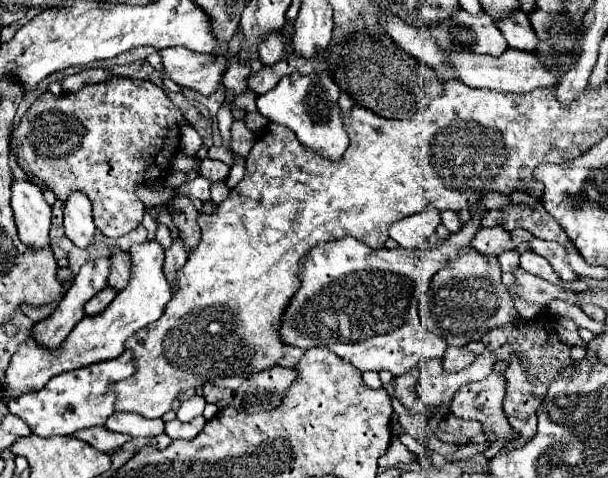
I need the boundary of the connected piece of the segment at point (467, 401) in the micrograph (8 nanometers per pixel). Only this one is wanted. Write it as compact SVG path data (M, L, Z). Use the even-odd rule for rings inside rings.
M491 371L491 375L483 381L477 381L477 383L469 383L465 387L459 389L457 397L453 397L453 403L451 403L451 413L455 417L471 417L471 419L477 419L483 423L483 429L487 433L487 437L491 441L503 441L503 439L511 439L513 437L513 429L503 413L503 395L505 395L505 375L501 371Z

